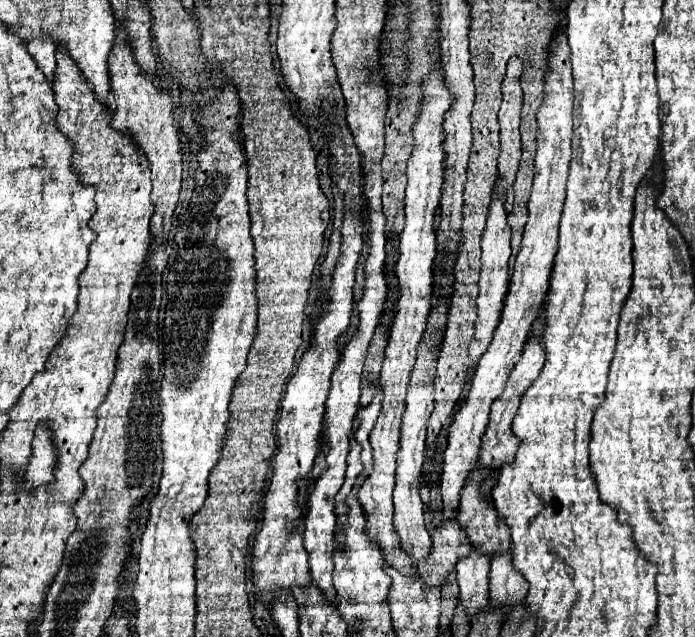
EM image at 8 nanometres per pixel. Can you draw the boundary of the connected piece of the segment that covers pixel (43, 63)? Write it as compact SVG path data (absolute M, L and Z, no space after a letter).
M34 38L28 42L28 52L30 56L36 60L36 66L42 68L42 74L46 76L46 80L52 86L52 78L54 78L54 70L56 70L56 44L50 38Z

